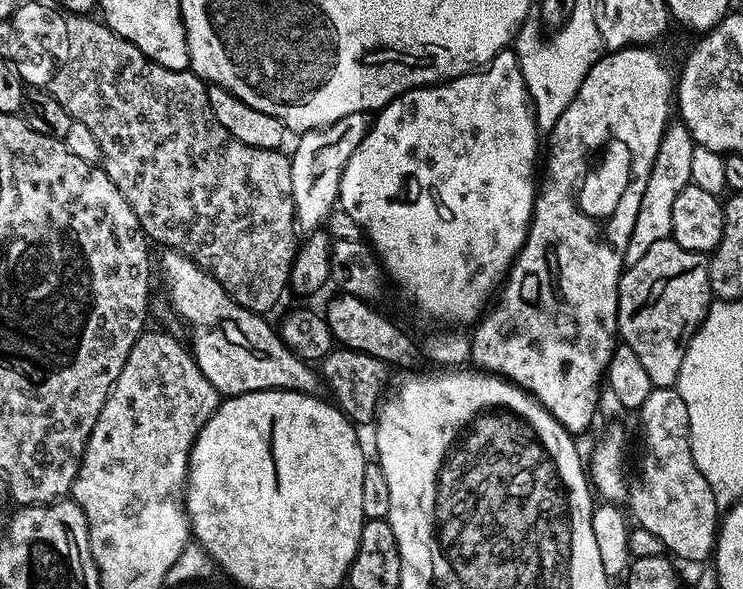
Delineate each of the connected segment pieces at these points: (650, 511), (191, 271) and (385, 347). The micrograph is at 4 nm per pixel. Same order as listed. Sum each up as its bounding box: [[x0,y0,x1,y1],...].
[[627,387,718,561],[158,250,322,397],[322,292,418,366]]

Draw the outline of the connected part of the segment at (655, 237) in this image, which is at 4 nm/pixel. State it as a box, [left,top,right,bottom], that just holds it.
[625,123,697,265]

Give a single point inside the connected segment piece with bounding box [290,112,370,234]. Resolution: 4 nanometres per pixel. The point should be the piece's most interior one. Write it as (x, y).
(321, 154)

